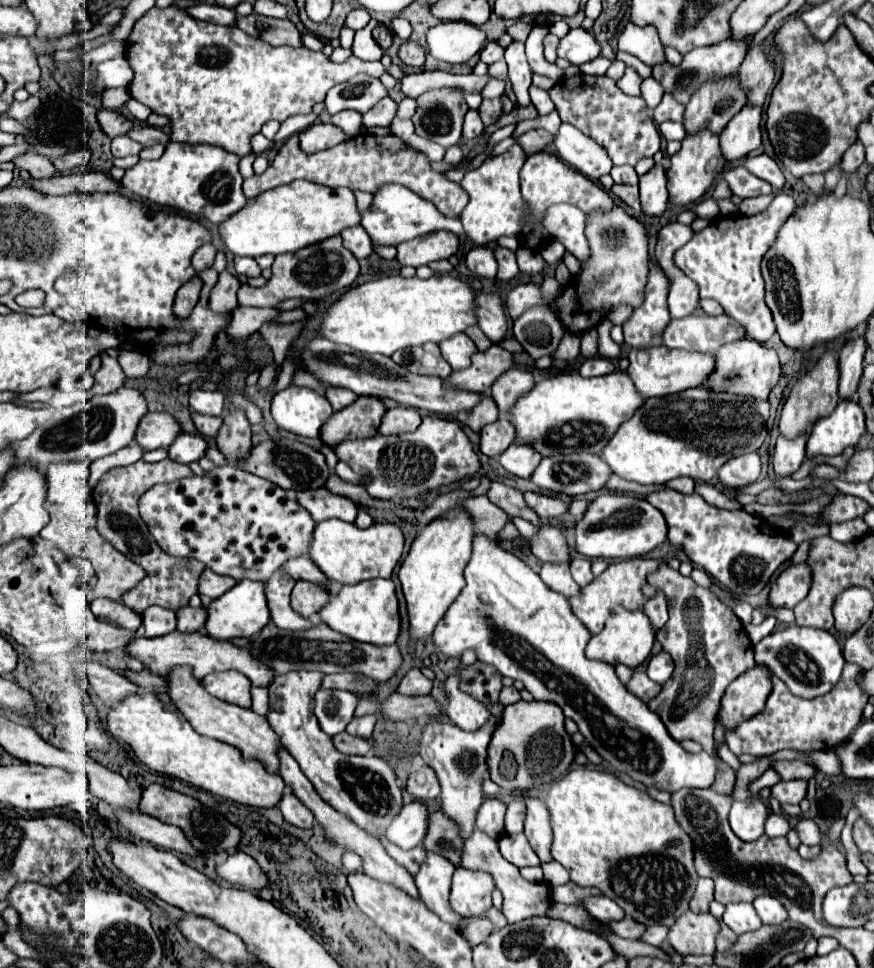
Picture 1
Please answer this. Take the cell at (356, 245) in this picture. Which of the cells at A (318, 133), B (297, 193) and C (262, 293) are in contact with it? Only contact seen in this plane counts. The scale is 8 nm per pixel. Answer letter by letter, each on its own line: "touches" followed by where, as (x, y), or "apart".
A: apart
B: touches (350, 227)
C: touches (347, 248)

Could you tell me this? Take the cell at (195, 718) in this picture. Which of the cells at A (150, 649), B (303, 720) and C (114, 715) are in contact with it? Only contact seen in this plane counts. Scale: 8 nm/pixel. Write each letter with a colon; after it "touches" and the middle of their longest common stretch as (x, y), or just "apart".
A: touches (187, 665)
B: touches (273, 730)
C: touches (222, 741)

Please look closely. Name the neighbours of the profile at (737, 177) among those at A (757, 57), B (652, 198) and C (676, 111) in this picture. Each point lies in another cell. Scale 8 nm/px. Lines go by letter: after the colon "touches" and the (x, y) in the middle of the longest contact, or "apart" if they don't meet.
A: apart
B: apart
C: apart

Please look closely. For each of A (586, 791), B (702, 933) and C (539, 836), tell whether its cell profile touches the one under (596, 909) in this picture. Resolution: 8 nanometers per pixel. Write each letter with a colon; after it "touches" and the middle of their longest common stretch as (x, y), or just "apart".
A: touches (616, 903)
B: apart
C: apart

